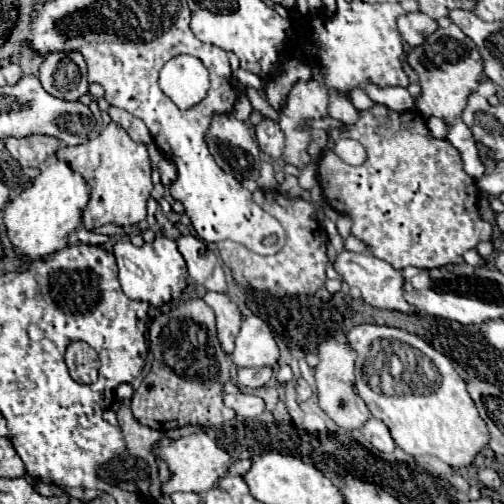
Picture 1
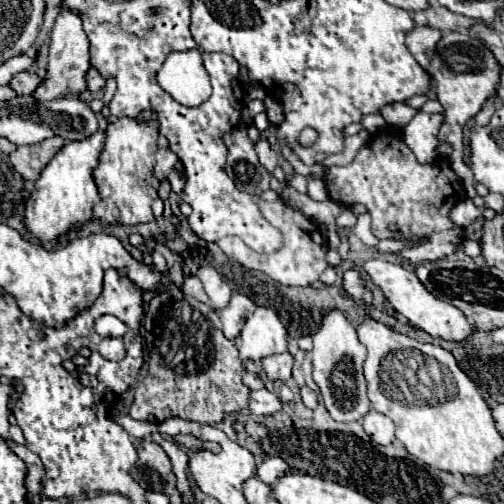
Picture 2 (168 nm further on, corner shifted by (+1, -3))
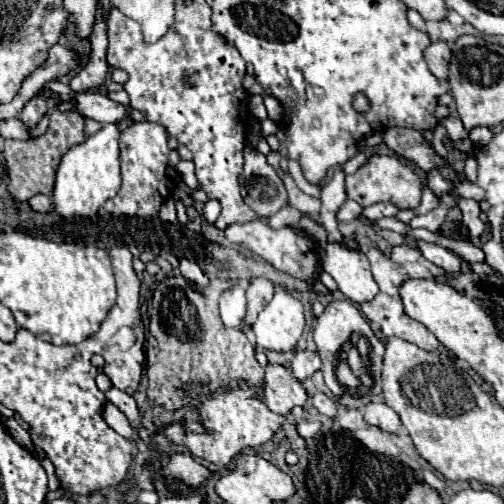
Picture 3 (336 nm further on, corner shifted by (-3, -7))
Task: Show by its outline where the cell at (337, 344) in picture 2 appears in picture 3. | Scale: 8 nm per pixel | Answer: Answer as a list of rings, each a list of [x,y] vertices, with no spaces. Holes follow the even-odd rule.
[[[337,299],[331,301],[331,303],[325,307],[325,311],[317,317],[317,325],[315,325],[315,329],[313,329],[313,339],[315,339],[315,343],[317,343],[317,351],[319,351],[321,359],[323,359],[323,369],[321,369],[321,371],[323,371],[323,375],[325,375],[325,383],[327,383],[327,387],[333,391],[333,395],[335,395],[343,405],[347,405],[347,407],[357,407],[357,409],[359,409],[361,405],[367,405],[369,401],[379,399],[379,395],[381,395],[379,377],[381,377],[385,347],[383,347],[383,343],[373,335],[367,319],[361,315],[361,311],[359,311],[351,301],[347,301],[347,299],[343,299],[343,301],[337,301]],[[353,333],[359,333],[359,335],[367,337],[367,339],[369,339],[369,345],[371,345],[371,363],[373,363],[371,375],[373,375],[373,387],[371,387],[371,391],[369,391],[365,397],[353,397],[353,395],[349,395],[349,393],[345,391],[345,387],[343,387],[343,385],[337,381],[337,377],[335,377],[335,369],[337,369],[337,359],[339,359],[341,345],[343,345],[345,341],[349,341],[349,337],[351,337]]]

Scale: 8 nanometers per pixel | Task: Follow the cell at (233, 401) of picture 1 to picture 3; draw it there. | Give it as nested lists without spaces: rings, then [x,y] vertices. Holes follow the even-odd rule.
[[[267,363],[263,393],[267,407],[279,415],[291,413],[297,405],[303,407],[309,399],[307,389],[299,379],[293,379],[287,363]]]

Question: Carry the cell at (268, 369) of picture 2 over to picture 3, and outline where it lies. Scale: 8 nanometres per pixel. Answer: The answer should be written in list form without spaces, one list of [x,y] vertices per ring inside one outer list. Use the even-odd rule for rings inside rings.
[[[297,351],[295,357],[291,359],[291,371],[299,381],[309,379],[315,371],[321,369],[321,357],[317,351]]]

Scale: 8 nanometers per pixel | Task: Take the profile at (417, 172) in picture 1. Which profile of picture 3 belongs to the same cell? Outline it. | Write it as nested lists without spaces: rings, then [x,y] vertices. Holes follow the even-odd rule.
[[[373,155],[363,167],[357,169],[357,173],[345,177],[345,187],[347,187],[349,199],[355,199],[361,207],[367,207],[379,201],[389,201],[389,203],[395,203],[397,207],[415,209],[421,201],[421,179],[415,175],[411,167],[403,165],[393,155]]]

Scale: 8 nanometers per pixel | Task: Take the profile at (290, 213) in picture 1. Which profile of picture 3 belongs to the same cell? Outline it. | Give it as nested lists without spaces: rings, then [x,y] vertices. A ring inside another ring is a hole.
[[[253,219],[247,223],[235,223],[227,227],[227,237],[233,243],[241,243],[245,245],[249,251],[261,255],[267,263],[271,263],[277,271],[283,271],[295,279],[303,279],[307,283],[313,283],[319,273],[321,273],[321,265],[319,265],[319,255],[317,255],[317,245],[305,237],[303,233],[293,231],[291,227],[283,227],[283,229],[271,229],[265,219]]]

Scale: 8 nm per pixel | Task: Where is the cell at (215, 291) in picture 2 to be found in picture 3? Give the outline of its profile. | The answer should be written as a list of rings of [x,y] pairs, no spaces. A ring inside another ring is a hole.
[[[235,285],[233,289],[221,295],[219,311],[221,311],[221,321],[225,327],[241,327],[245,309],[247,309],[247,301],[245,301],[245,289],[241,285]]]

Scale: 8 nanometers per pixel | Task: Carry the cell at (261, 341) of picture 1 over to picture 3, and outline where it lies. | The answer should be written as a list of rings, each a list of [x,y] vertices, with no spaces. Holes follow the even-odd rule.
[[[277,287],[275,297],[259,313],[253,323],[259,349],[289,351],[297,345],[305,329],[305,309],[301,301],[287,289]]]

